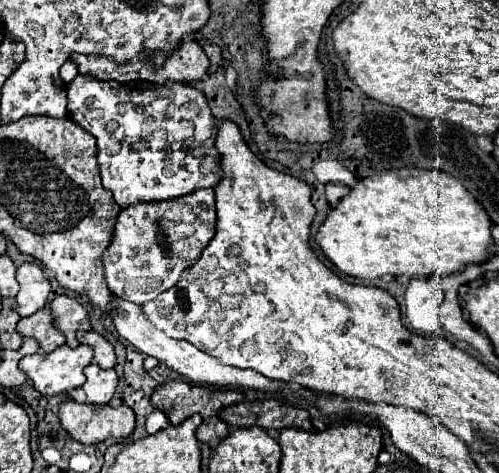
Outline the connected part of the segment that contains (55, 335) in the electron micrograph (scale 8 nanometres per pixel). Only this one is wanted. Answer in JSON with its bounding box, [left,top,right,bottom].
[16,307,66,351]

